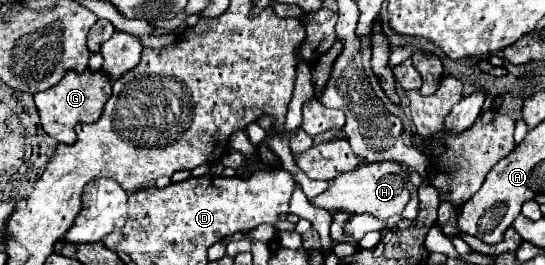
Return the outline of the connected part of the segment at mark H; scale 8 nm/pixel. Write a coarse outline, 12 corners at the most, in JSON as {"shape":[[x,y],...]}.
{"shape":[[360,164],[330,180],[314,206],[402,214],[410,200],[400,164]]}

